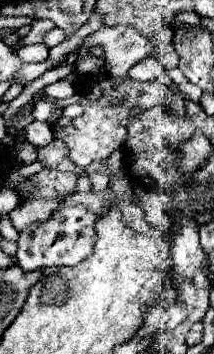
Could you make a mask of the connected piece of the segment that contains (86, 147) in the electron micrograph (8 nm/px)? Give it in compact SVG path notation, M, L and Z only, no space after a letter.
M106 74L98 82L98 86L102 88L100 98L88 100L86 96L82 96L82 100L80 100L80 104L84 106L82 116L72 118L72 124L68 124L68 126L54 124L54 128L52 128L54 138L62 140L68 146L70 160L80 168L86 168L94 160L108 158L114 150L118 150L124 144L126 130L128 130L130 118L136 108L148 110L162 102L158 96L152 96L152 86L148 82L138 82L138 80L132 80L130 76L120 78L120 82L114 82L114 78Z

